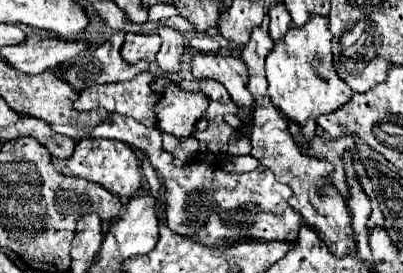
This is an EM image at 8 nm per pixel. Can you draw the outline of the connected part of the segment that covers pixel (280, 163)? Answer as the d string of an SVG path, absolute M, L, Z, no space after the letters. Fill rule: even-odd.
M265 17L265 21L253 29L251 33L251 41L243 47L241 51L241 59L245 61L247 69L249 69L249 91L251 95L255 97L255 113L253 113L253 133L249 137L251 141L251 155L261 163L265 165L267 169L273 171L273 175L277 177L277 181L289 185L293 189L293 197L289 199L291 207L303 215L305 223L311 225L315 231L319 231L319 237L327 243L327 247L331 247L331 253L343 257L343 255L355 255L355 237L353 237L353 227L351 227L351 211L349 207L345 205L345 199L351 197L349 193L349 187L347 187L347 177L345 177L345 167L343 167L343 155L347 151L351 151L353 155L353 169L355 169L355 175L359 177L359 183L361 183L361 189L365 191L365 195L371 199L371 207L373 207L373 213L367 221L367 227L369 229L375 229L375 227L385 227L385 217L381 213L381 207L375 199L375 191L373 191L373 185L367 177L367 171L363 167L363 163L359 161L359 151L355 149L355 141L353 137L343 137L343 139L333 139L333 141L325 141L325 139L319 139L319 143L313 143L315 145L315 157L319 159L313 159L313 157L305 157L301 155L299 147L293 143L293 137L291 133L287 131L287 119L283 119L283 115L279 111L275 111L275 107L271 105L271 101L267 99L267 79L265 79L265 71L263 71L263 63L267 59L267 55L271 53L271 47L273 47L273 41L269 37L269 17ZM327 159L327 161L323 161ZM333 165L335 165L335 175L333 175L333 183L329 181L329 175L333 173ZM319 183L323 183L323 191L319 191Z

